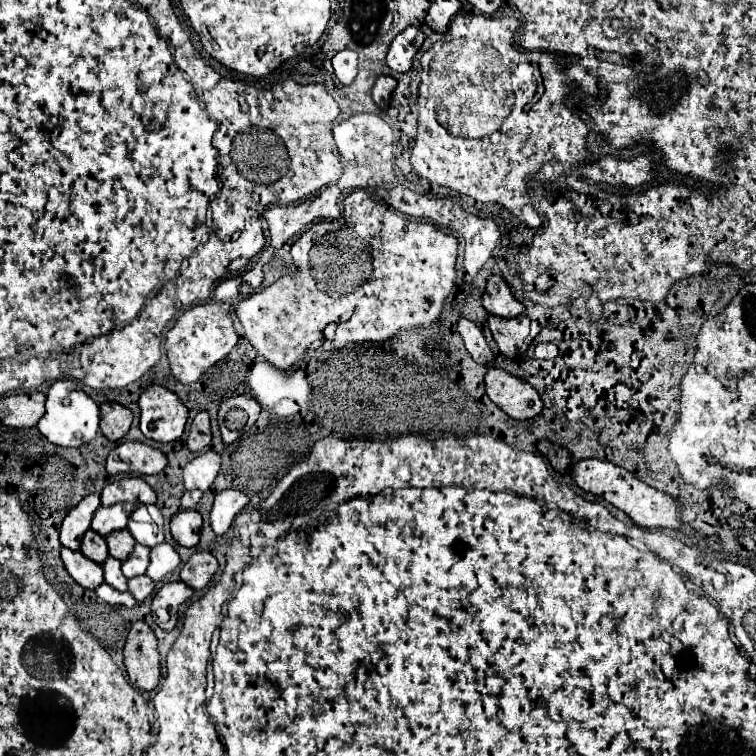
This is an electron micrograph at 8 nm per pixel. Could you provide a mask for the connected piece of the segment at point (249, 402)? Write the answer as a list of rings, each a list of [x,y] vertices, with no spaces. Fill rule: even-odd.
[[[234,396],[234,398],[228,398],[228,400],[222,402],[222,406],[224,408],[242,408],[248,414],[248,422],[246,422],[246,428],[244,430],[248,430],[250,426],[254,426],[254,422],[256,422],[256,418],[260,414],[260,404],[254,398],[250,398],[250,396]]]

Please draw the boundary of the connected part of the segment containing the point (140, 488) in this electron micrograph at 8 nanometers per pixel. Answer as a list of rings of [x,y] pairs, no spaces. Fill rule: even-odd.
[[[122,478],[110,482],[102,490],[102,506],[112,506],[118,502],[132,502],[136,504],[156,504],[154,490],[142,478]]]

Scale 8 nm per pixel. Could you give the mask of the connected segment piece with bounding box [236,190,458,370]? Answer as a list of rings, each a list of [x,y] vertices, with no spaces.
[[[356,190],[350,196],[346,196],[344,200],[344,210],[342,216],[336,220],[322,220],[314,226],[310,226],[294,244],[292,244],[292,260],[294,260],[294,272],[278,278],[274,284],[266,286],[260,292],[254,292],[252,296],[244,298],[238,308],[236,314],[244,326],[244,336],[250,340],[250,344],[276,368],[280,370],[290,370],[292,364],[296,364],[302,358],[312,358],[318,356],[322,352],[330,352],[336,348],[344,348],[348,344],[358,344],[358,342],[382,342],[388,340],[390,336],[398,334],[400,330],[406,328],[424,328],[432,322],[436,322],[436,318],[440,318],[440,310],[444,306],[446,296],[452,292],[454,288],[454,280],[456,280],[456,248],[458,248],[458,240],[452,234],[446,234],[442,230],[438,230],[436,226],[428,224],[428,222],[418,222],[412,218],[406,218],[394,210],[390,210],[386,204],[380,204],[376,200],[372,200],[364,190]]]

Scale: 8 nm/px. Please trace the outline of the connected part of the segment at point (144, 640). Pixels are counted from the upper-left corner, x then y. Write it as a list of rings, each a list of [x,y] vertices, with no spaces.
[[[138,620],[128,632],[124,646],[124,666],[128,670],[130,682],[144,692],[152,692],[160,682],[156,636],[144,620]]]

